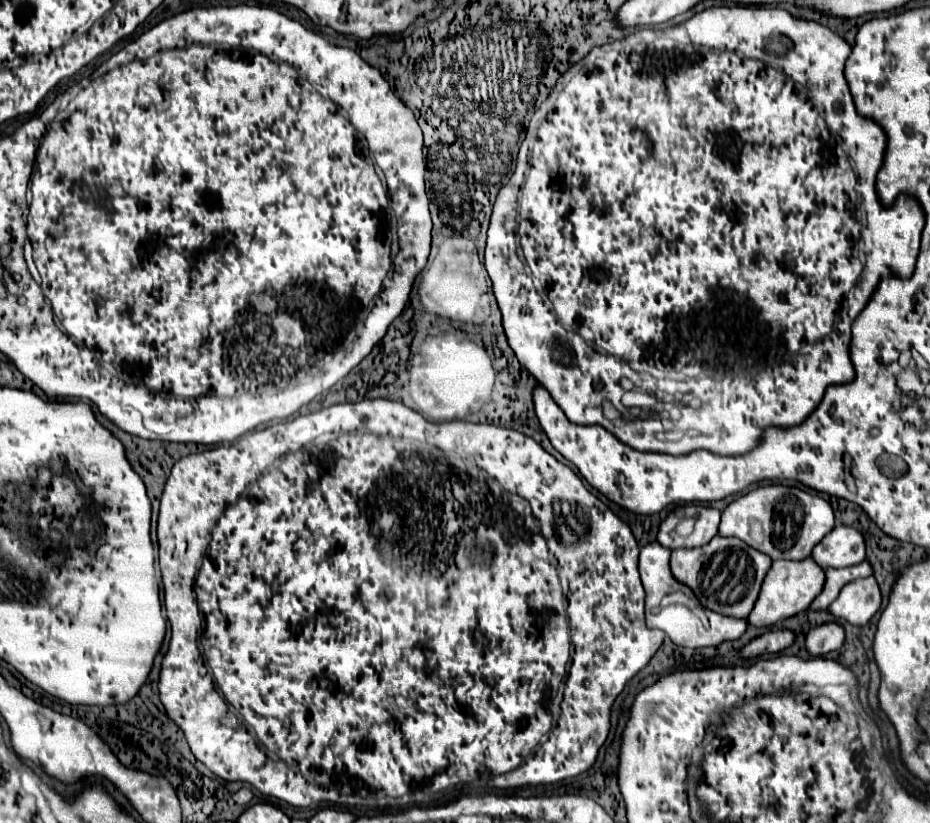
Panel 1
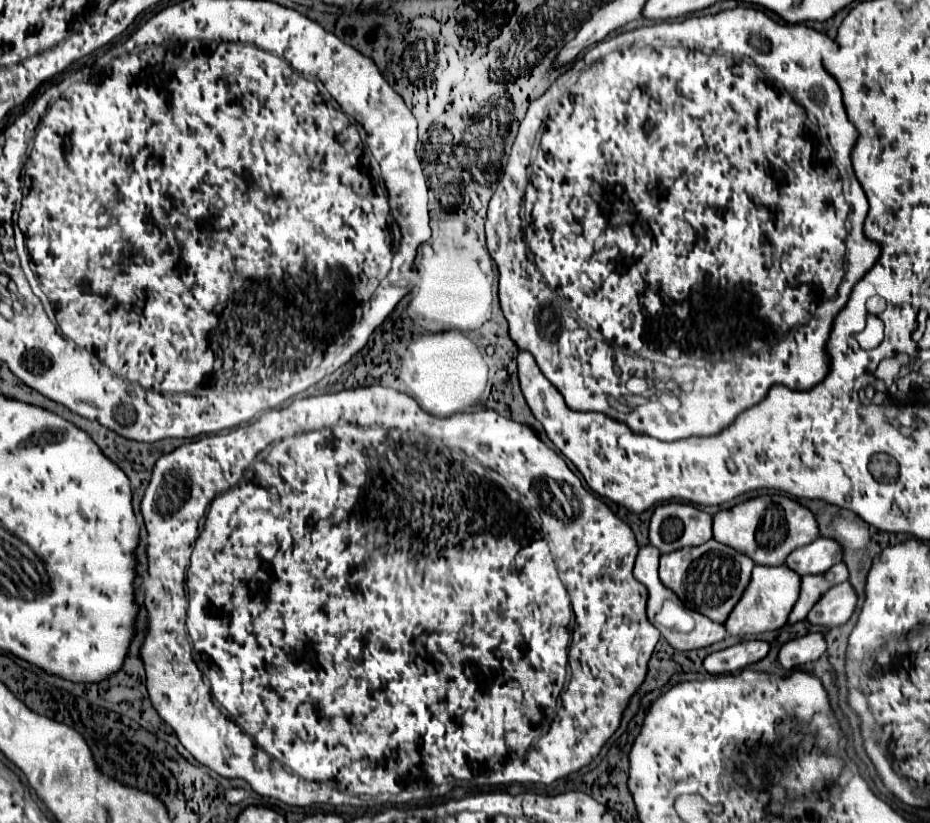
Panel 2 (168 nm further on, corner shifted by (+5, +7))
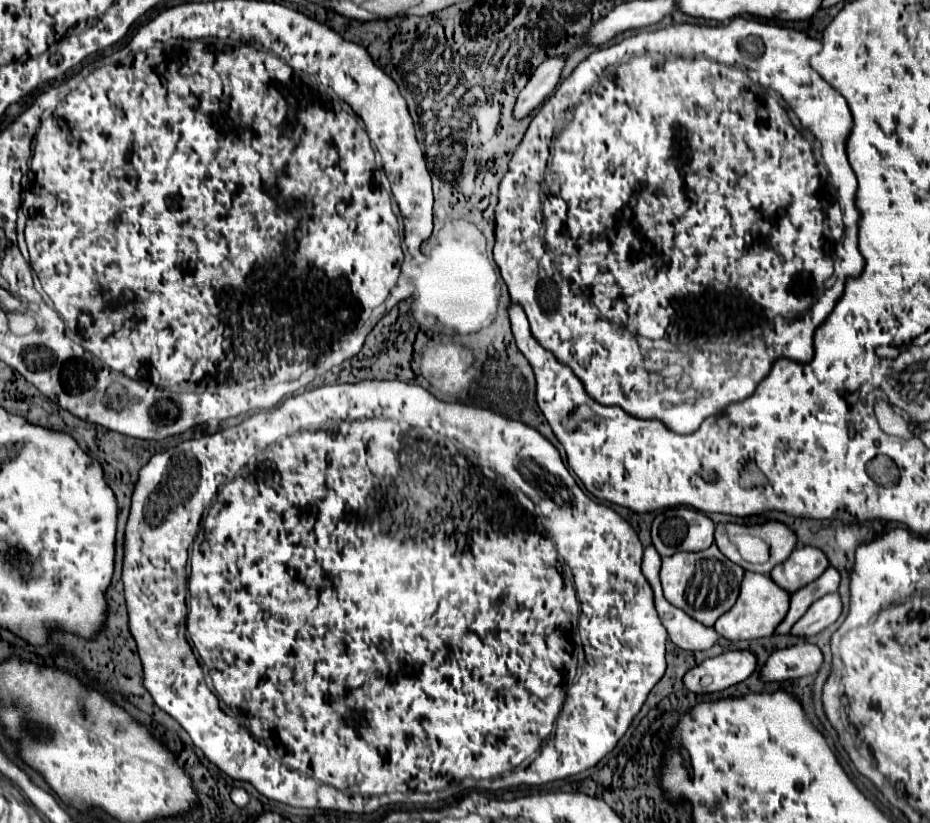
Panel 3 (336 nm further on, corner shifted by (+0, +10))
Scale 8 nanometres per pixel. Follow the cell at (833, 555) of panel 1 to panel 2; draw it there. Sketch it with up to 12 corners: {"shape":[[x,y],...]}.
{"shape":[[815,539],[785,559],[803,575],[817,575],[841,563],[841,545]]}

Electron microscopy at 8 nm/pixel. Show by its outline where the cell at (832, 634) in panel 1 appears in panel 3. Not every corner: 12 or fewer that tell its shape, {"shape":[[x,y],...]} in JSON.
{"shape":[[800,642],[774,650],[764,680],[794,680],[818,672],[822,652]]}

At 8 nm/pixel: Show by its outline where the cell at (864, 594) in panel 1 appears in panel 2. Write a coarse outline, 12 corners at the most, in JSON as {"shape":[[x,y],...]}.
{"shape":[[835,585],[813,605],[807,623],[821,627],[849,621],[857,595]]}

